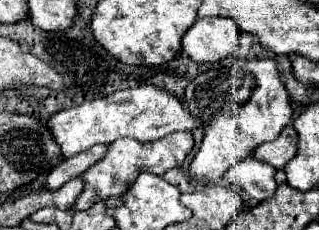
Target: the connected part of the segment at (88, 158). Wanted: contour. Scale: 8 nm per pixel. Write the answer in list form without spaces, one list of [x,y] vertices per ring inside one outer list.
[[[96,144],[72,158],[66,158],[64,162],[60,162],[56,166],[56,170],[50,172],[48,180],[46,180],[46,188],[48,190],[58,190],[60,186],[64,186],[68,180],[76,178],[76,176],[82,176],[92,164],[100,162],[100,156],[104,156],[108,150],[106,144]]]

